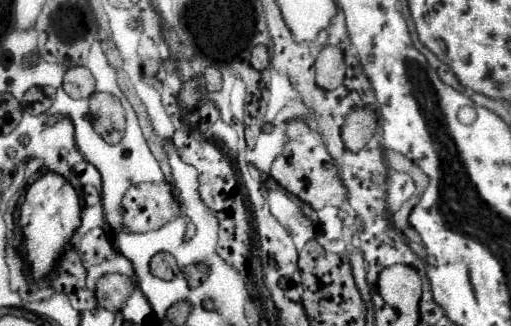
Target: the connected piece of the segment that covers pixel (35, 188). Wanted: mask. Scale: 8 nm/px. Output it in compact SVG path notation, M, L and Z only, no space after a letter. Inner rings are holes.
M45 172L39 180L35 180L29 186L25 200L19 208L19 226L21 226L23 244L27 250L25 260L27 260L35 280L47 278L51 274L57 260L65 252L73 232L81 226L79 214L81 214L79 196L63 176L59 176L55 172Z

